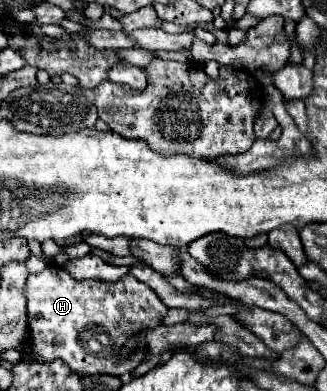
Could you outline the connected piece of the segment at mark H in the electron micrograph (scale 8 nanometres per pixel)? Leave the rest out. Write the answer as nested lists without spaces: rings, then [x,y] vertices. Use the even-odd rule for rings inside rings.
[[[47,265],[41,273],[29,275],[25,295],[31,327],[29,343],[35,351],[33,359],[63,359],[81,375],[123,375],[133,371],[141,361],[145,361],[147,351],[145,347],[137,347],[127,357],[127,363],[119,363],[123,345],[127,339],[135,339],[143,335],[143,331],[157,327],[159,319],[167,315],[167,305],[155,295],[155,291],[133,275],[125,275],[117,283],[95,279],[77,281],[67,273],[67,269]]]

